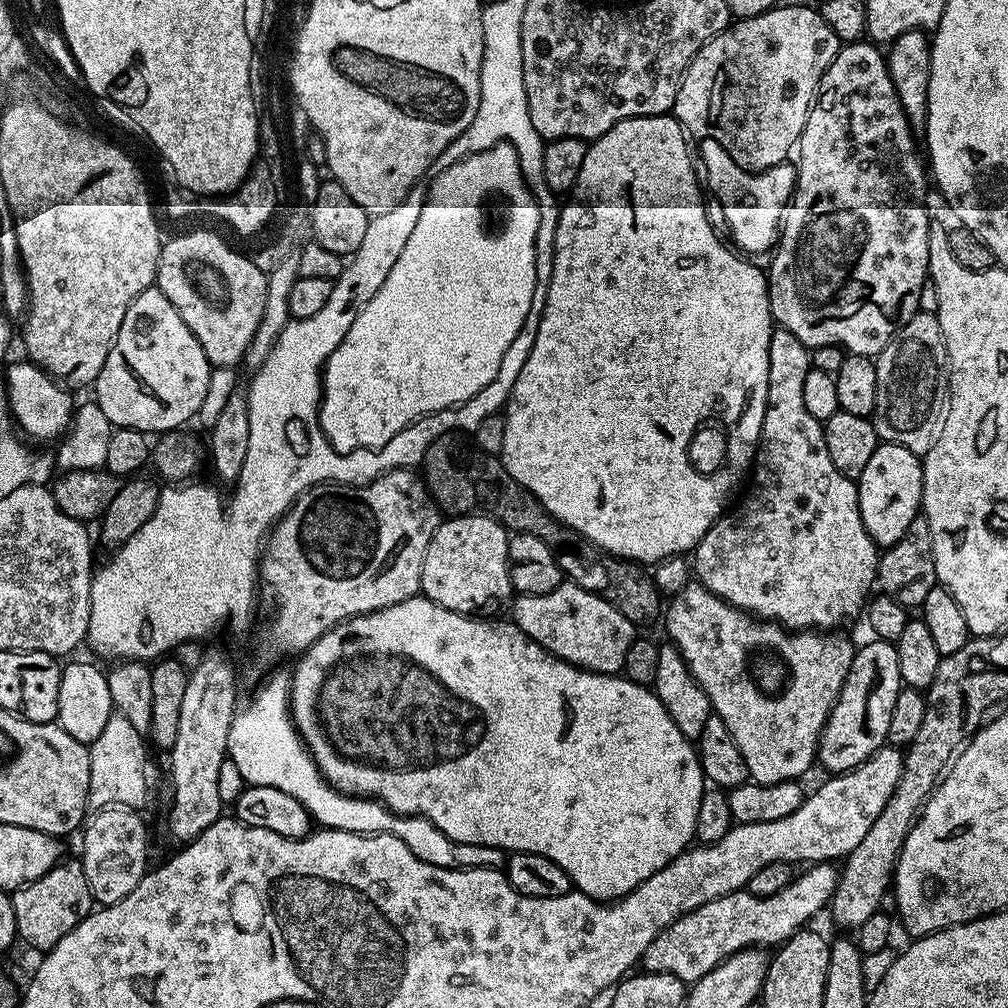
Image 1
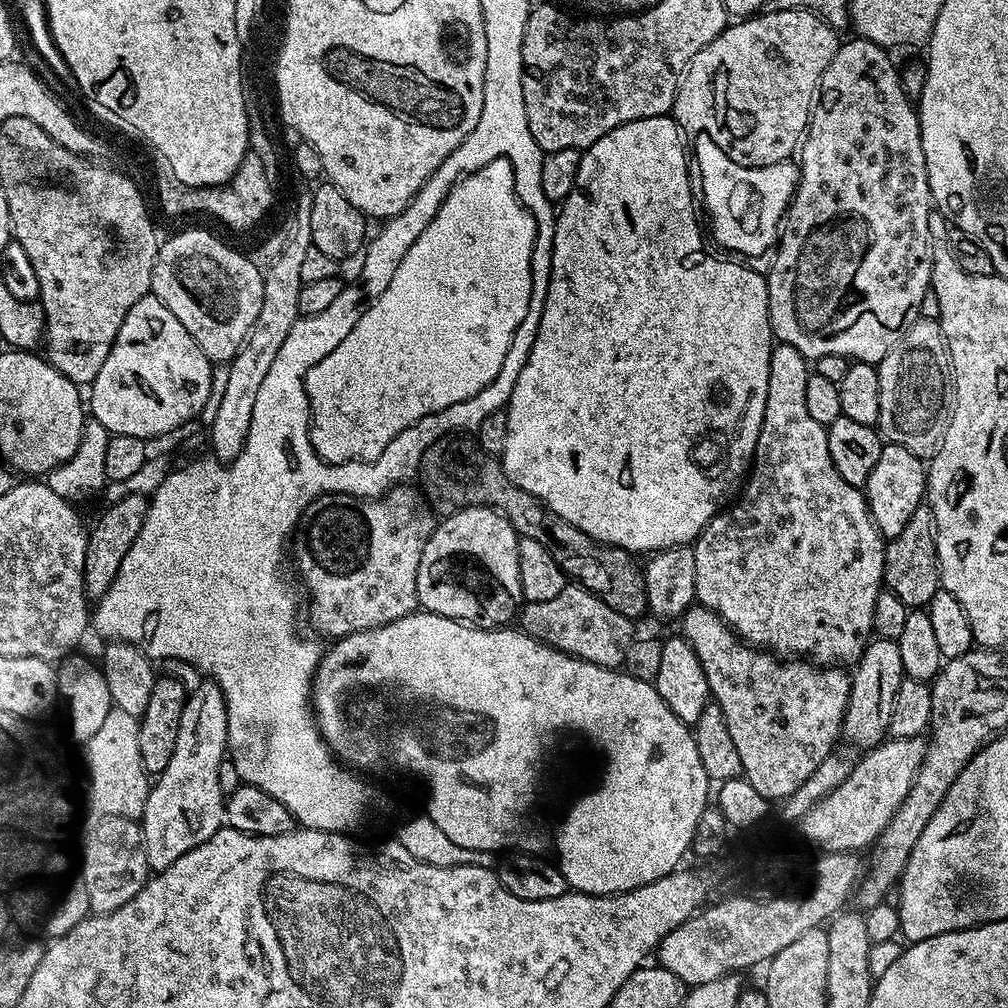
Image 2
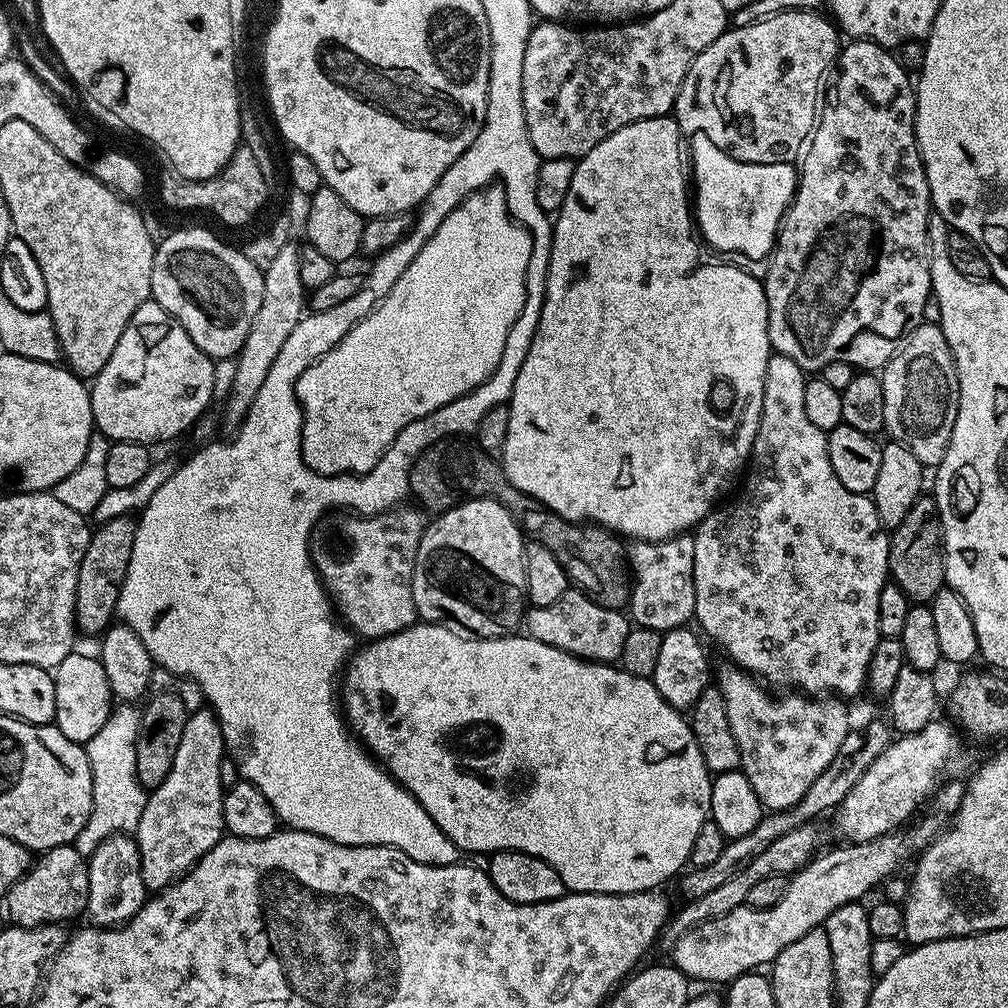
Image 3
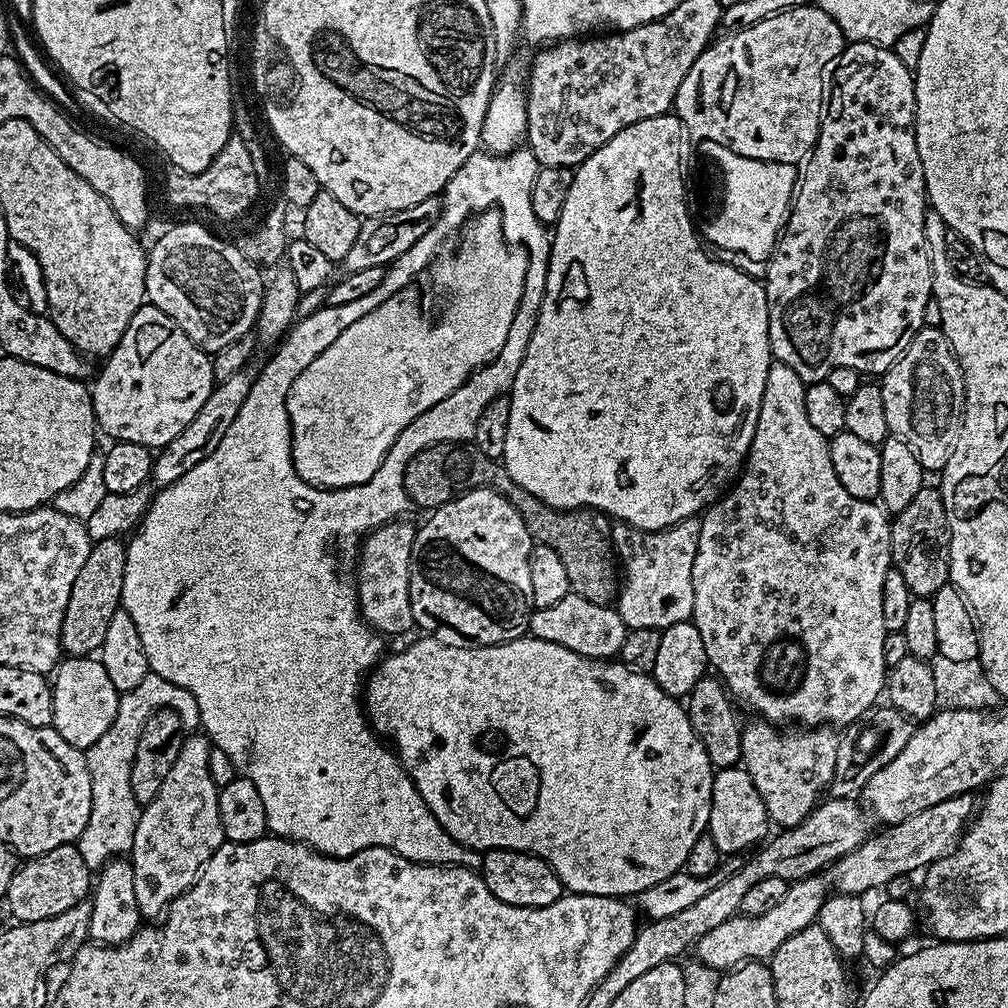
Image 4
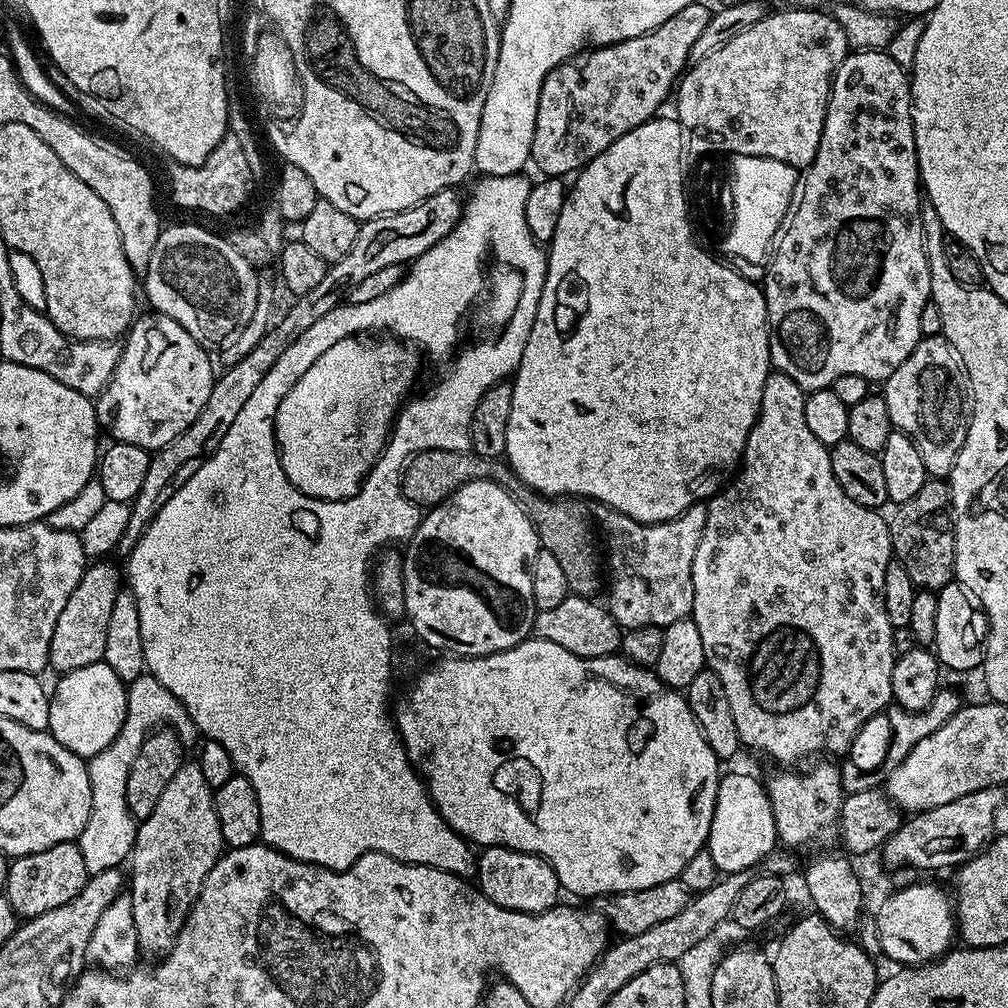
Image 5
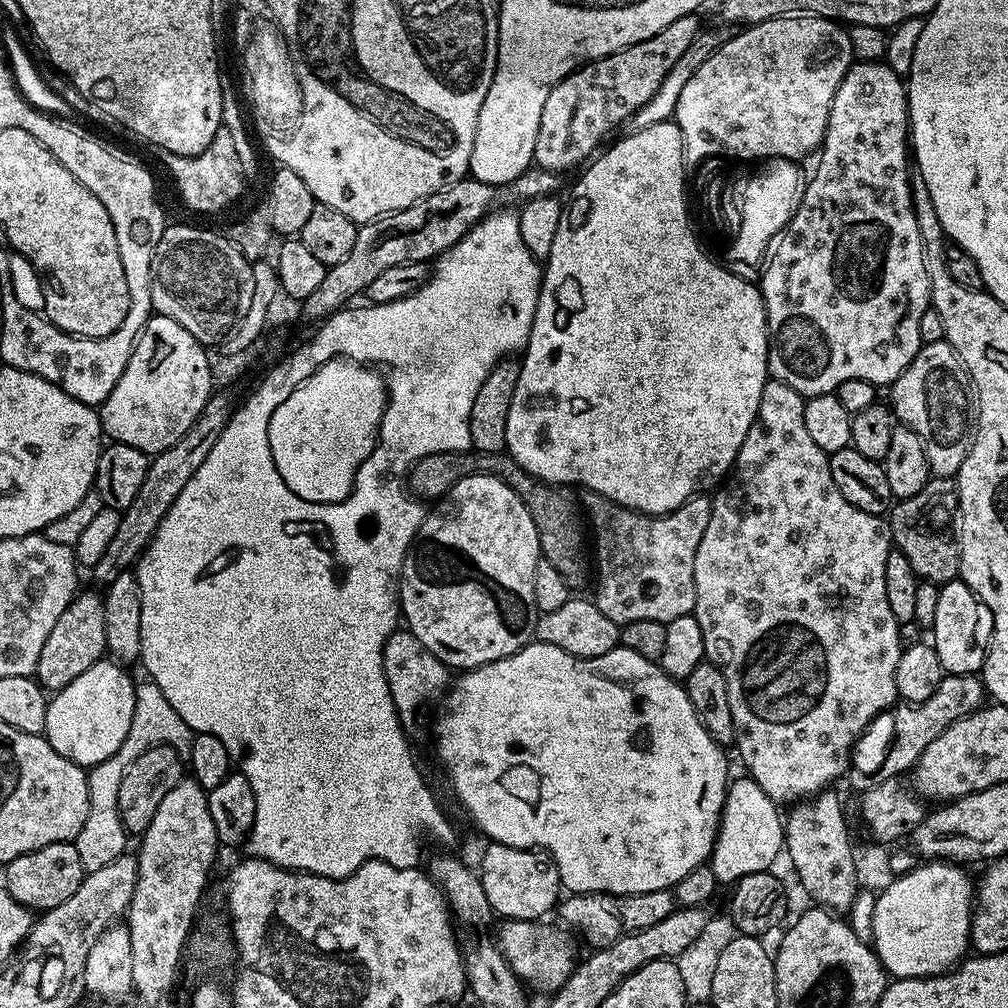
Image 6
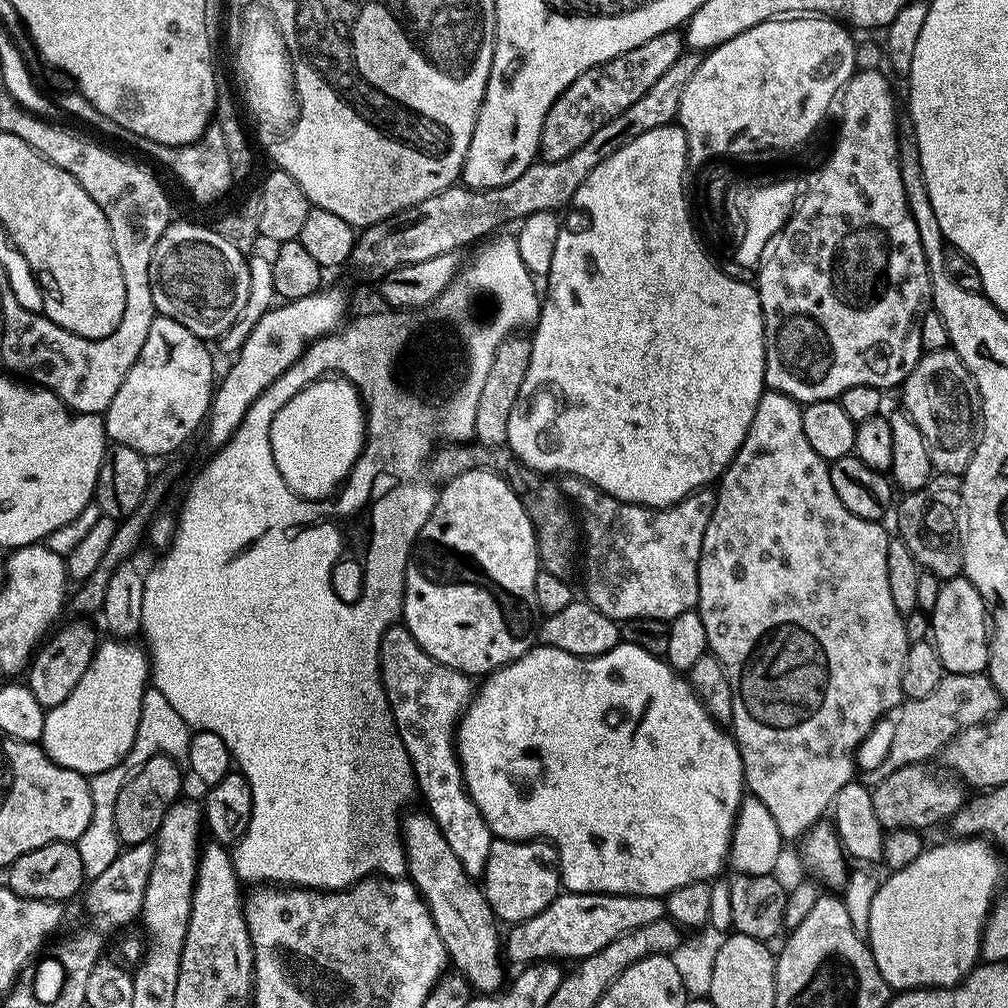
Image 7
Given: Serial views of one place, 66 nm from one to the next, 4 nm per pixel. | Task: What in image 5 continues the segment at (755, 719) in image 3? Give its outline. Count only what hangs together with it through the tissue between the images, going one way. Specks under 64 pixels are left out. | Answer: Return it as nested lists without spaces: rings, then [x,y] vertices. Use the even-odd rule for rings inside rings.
[[[816,764],[809,772],[800,770],[776,770],[766,789],[770,806],[773,807],[776,839],[787,849],[804,848],[812,844],[828,827],[835,825],[840,818],[841,769],[832,764]]]

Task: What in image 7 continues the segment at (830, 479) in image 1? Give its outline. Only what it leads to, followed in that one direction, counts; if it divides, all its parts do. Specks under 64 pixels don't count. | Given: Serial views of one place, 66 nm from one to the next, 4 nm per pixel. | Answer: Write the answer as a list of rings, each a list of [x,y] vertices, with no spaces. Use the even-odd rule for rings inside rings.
[[[764,391],[738,454],[728,463],[728,469],[718,481],[714,514],[706,526],[698,562],[698,611],[706,626],[708,652],[718,658],[730,682],[734,698],[730,732],[742,758],[744,783],[747,791],[770,810],[784,842],[796,842],[804,837],[821,821],[823,816],[820,815],[829,811],[838,790],[854,780],[852,772],[857,771],[856,755],[860,744],[870,735],[872,728],[902,701],[902,666],[906,662],[909,645],[904,617],[900,615],[898,606],[894,606],[890,581],[886,579],[886,550],[890,533],[883,528],[883,523],[858,518],[858,514],[850,514],[850,510],[842,506],[842,498],[838,498],[834,485],[830,483],[828,465],[829,461],[814,454],[814,446],[810,446],[806,439],[806,430],[802,430],[801,405],[781,392]]]

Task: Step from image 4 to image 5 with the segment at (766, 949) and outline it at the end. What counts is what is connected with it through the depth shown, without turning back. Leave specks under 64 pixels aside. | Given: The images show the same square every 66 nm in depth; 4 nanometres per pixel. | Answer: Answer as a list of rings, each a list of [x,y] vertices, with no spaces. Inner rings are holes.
[[[1003,787],[974,790],[974,794],[962,794],[962,798],[954,798],[954,802],[946,802],[946,806],[934,806],[934,810],[917,812],[909,815],[890,834],[882,849],[883,862],[889,869],[902,866],[925,868],[955,869],[968,860],[973,860],[979,852],[983,852],[993,839],[996,828],[996,815],[1004,804]]]

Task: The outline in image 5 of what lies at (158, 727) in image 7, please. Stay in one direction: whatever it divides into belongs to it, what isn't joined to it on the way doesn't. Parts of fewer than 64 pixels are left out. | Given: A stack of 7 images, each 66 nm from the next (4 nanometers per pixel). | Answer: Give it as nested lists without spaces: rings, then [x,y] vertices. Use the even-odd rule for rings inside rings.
[[[151,674],[139,676],[127,685],[127,689],[126,718],[122,722],[122,730],[118,730],[118,738],[114,738],[106,750],[86,760],[90,778],[90,818],[86,818],[86,826],[80,832],[78,843],[89,876],[120,868],[123,860],[125,863],[131,857],[138,821],[126,806],[126,778],[134,758],[138,758],[138,750],[142,750],[142,742],[146,742],[148,735],[161,726],[175,728],[182,734],[185,745],[195,745],[198,740],[196,727],[188,719],[186,706],[182,706],[182,702],[178,702],[178,698],[174,698],[174,694],[170,694],[158,678]]]

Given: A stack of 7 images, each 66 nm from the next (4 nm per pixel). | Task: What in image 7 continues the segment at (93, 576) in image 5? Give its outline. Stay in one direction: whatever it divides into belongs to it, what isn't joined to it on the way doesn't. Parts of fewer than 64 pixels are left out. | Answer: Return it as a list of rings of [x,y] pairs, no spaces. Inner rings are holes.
[[[76,618],[73,621],[73,624],[68,624],[65,628],[57,627],[39,645],[38,651],[33,655],[26,669],[26,683],[30,694],[34,694],[34,698],[38,698],[38,702],[46,710],[70,698],[74,686],[78,686],[82,674],[86,674],[96,653],[98,637],[95,630],[83,619]]]

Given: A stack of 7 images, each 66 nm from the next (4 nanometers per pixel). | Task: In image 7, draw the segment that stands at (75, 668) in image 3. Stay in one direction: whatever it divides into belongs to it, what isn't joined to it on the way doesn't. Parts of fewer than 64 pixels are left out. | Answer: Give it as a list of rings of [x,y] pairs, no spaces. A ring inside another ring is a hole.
[[[124,638],[105,641],[97,643],[94,658],[70,698],[47,709],[44,717],[44,753],[58,766],[89,778],[118,766],[134,746],[144,689],[150,684],[150,661],[139,643]]]

